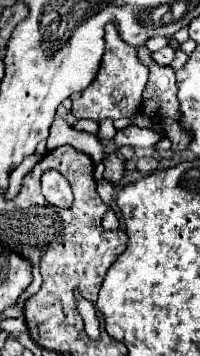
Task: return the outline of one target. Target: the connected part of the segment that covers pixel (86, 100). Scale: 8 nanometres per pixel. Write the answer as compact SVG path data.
M113 24L105 26L105 54L101 60L101 68L97 78L91 82L91 86L87 90L83 90L81 98L73 100L73 116L79 118L91 118L95 122L101 122L105 118L111 120L119 120L119 118L129 118L135 116L139 106L141 106L141 94L143 88L147 84L147 66L143 66L137 58L137 48L127 46L119 34L117 28Z

